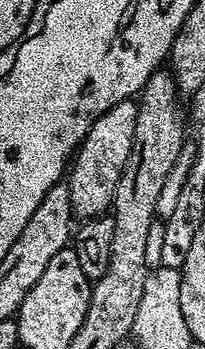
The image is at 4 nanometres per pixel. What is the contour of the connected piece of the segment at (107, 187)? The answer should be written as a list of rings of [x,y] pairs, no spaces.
[[[130,100],[120,102],[103,116],[99,116],[91,124],[87,136],[81,141],[80,146],[75,151],[75,157],[67,170],[67,185],[71,192],[71,208],[78,219],[102,217],[112,207],[115,188],[119,188],[119,176],[123,176],[123,168],[127,164],[127,156],[131,156],[131,144],[135,144],[135,120],[137,119],[137,102]]]

